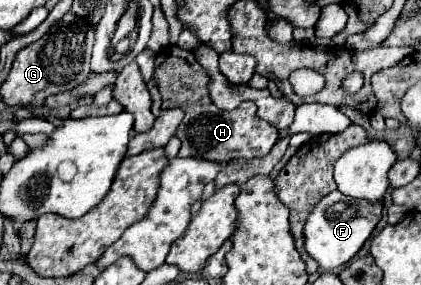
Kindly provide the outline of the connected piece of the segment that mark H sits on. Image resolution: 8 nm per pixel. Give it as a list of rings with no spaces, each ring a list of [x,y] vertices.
[[[165,47],[155,57],[155,81],[161,93],[161,109],[181,109],[185,113],[183,121],[177,127],[177,137],[181,141],[181,149],[177,157],[197,157],[209,159],[215,163],[227,163],[231,159],[253,159],[263,157],[271,151],[271,147],[279,139],[279,131],[275,127],[263,123],[257,117],[257,107],[253,101],[243,101],[235,111],[221,111],[213,105],[207,93],[209,77],[205,69],[197,63],[193,51],[185,51],[179,47]]]

